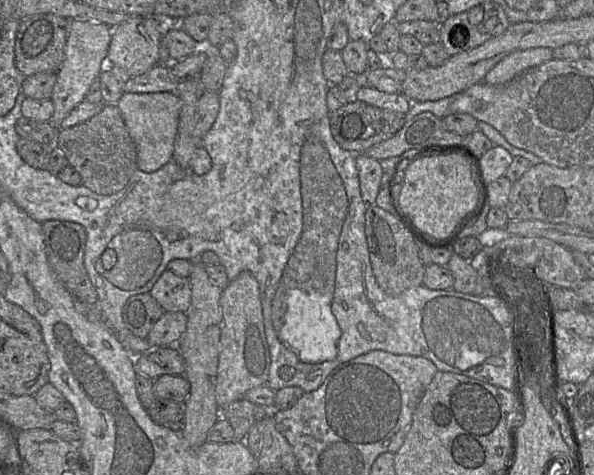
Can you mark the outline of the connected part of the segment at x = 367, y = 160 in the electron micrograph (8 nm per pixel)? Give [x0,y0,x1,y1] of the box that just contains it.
[355,154,383,206]

